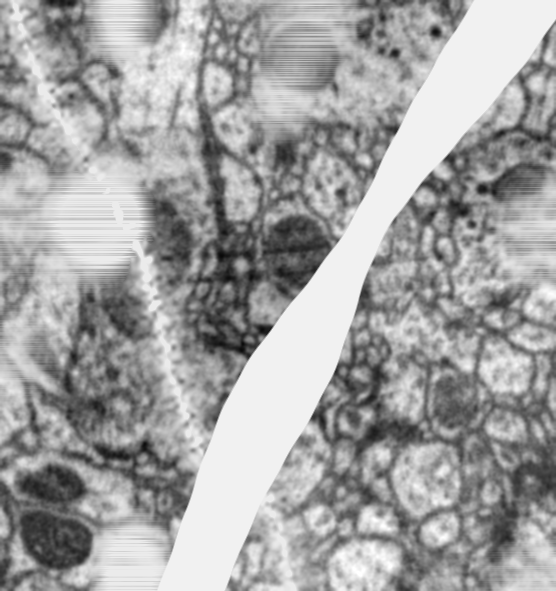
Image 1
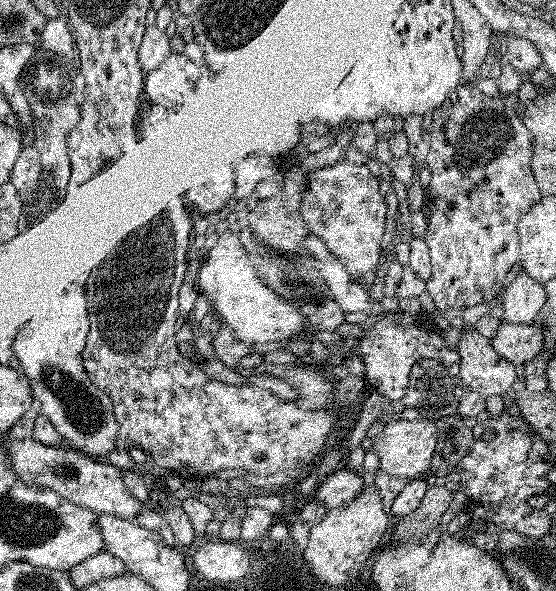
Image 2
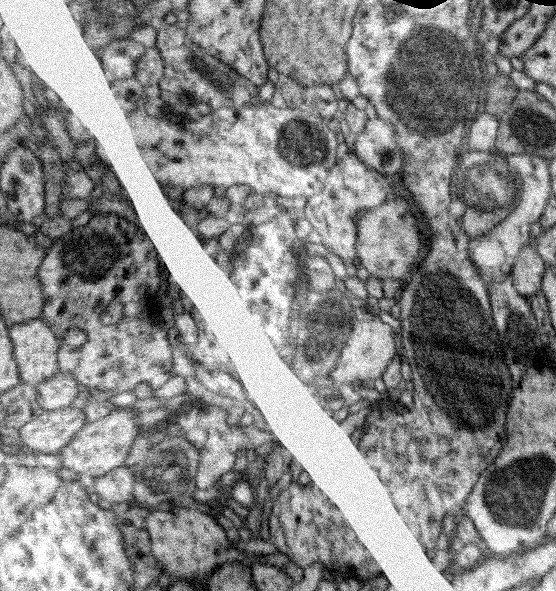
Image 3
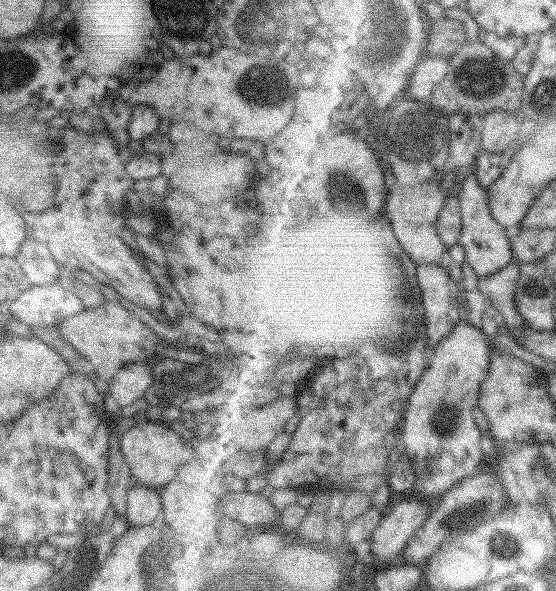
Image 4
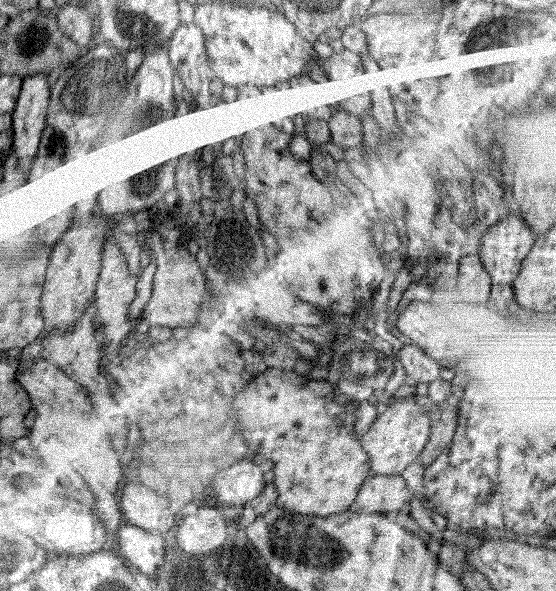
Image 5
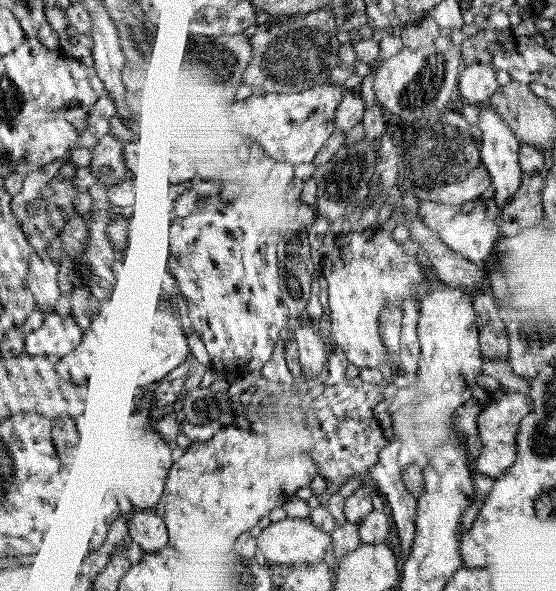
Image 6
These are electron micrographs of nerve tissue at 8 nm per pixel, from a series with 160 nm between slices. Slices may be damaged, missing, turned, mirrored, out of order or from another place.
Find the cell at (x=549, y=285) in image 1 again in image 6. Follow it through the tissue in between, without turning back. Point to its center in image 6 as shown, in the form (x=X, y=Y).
(x=42, y=282)

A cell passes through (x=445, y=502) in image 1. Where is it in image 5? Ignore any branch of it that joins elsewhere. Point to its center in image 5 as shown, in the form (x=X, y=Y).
(x=399, y=434)

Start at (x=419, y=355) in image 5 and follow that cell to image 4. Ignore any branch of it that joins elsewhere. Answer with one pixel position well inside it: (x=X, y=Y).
(x=127, y=388)

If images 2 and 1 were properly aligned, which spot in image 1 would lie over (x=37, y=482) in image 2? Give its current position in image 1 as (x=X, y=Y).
(x=59, y=501)

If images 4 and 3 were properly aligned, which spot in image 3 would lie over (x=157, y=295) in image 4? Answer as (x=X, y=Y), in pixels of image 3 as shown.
(x=173, y=366)

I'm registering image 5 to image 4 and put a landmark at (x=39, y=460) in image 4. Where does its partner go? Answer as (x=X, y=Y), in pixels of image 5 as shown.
(x=518, y=459)

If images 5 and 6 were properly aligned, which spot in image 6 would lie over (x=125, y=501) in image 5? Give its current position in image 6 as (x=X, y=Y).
(x=401, y=567)

